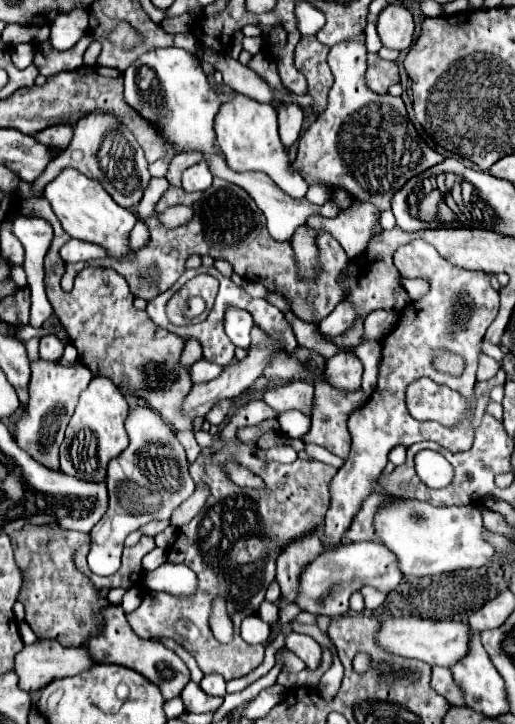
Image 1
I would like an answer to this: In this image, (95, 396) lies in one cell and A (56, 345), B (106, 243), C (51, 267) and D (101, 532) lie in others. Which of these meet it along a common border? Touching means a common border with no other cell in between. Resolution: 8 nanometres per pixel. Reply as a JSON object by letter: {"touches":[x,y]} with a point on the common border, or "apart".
{"A":"apart","B":"apart","C":{"touches":[109,378]},"D":{"touches":[122,450]}}

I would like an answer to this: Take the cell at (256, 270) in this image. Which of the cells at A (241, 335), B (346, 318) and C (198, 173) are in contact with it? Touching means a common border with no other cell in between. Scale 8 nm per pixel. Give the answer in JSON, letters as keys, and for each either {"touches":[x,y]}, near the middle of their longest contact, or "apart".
{"A":"apart","B":{"touches":[332,311]},"C":{"touches":[197,191]}}

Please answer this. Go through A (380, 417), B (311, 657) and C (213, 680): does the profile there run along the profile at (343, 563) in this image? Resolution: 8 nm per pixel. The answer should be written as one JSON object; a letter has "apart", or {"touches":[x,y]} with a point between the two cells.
{"A":{"touches":[334,546]},"B":"apart","C":"apart"}

